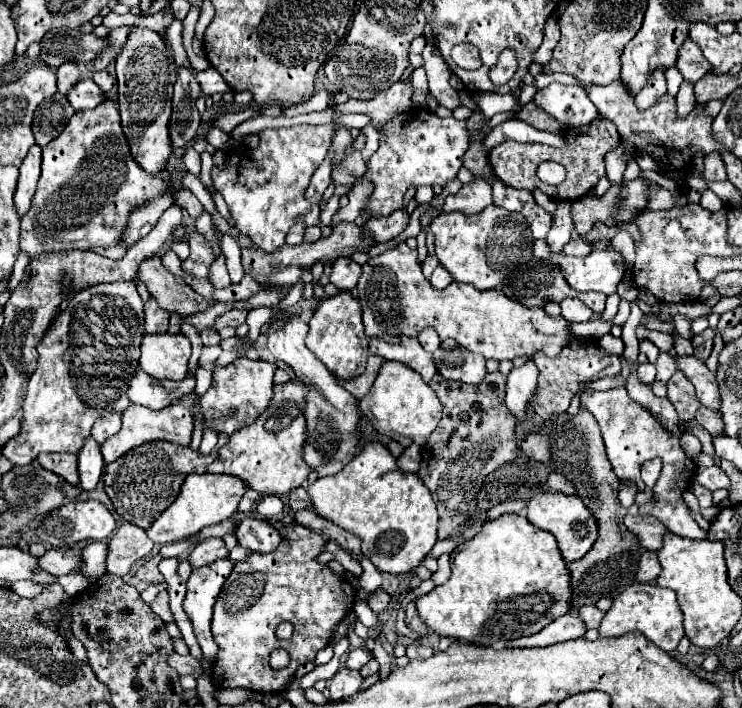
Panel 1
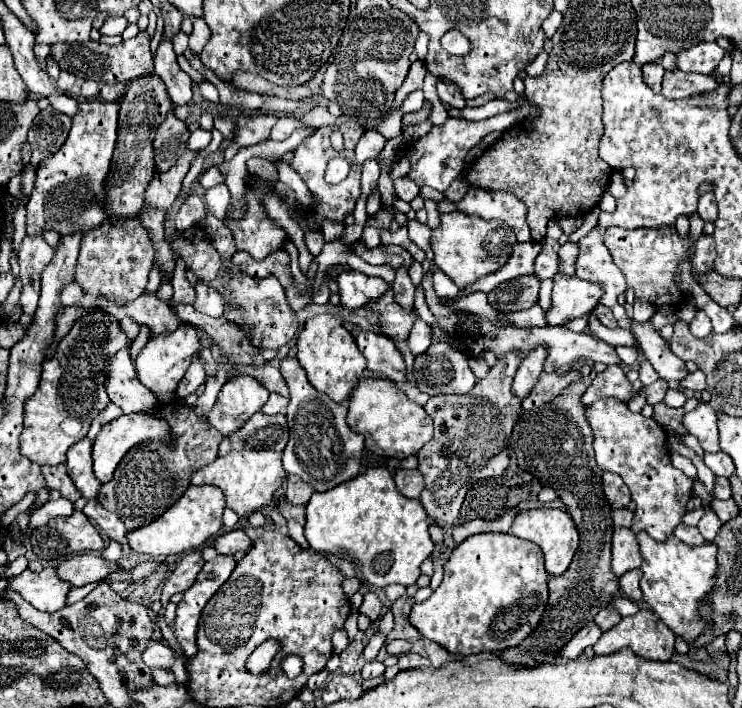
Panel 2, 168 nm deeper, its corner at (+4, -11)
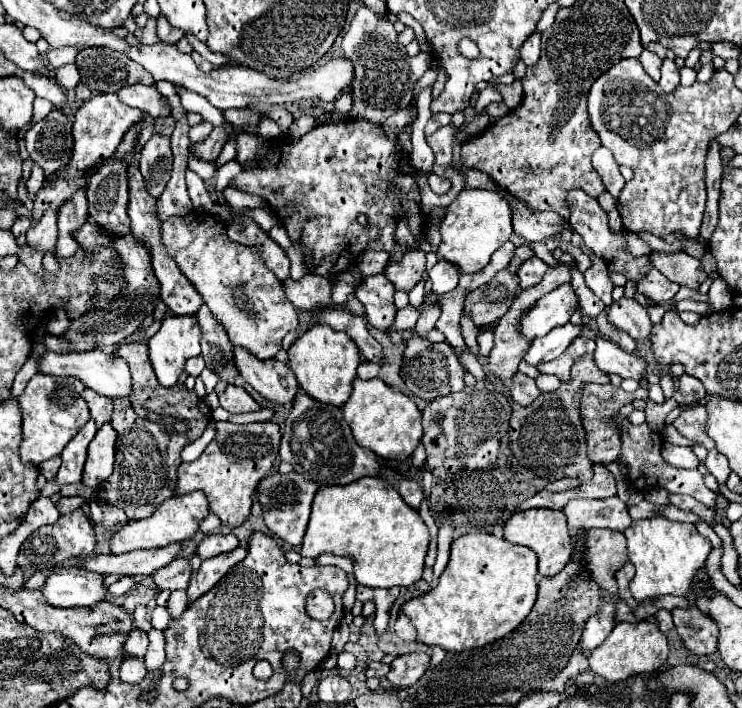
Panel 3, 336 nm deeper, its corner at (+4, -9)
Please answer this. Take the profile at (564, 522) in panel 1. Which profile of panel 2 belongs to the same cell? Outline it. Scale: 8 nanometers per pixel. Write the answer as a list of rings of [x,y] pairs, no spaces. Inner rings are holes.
[[[539,508],[539,510],[527,510],[527,512],[519,512],[513,520],[511,526],[511,534],[529,542],[535,542],[545,556],[545,570],[551,576],[559,576],[567,570],[567,566],[571,564],[573,554],[579,548],[579,534],[577,528],[571,520],[571,516],[565,510],[557,510],[557,508]]]

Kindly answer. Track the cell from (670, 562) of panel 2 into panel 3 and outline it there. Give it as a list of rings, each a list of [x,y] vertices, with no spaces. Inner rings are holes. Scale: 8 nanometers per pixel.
[[[663,516],[635,520],[627,530],[627,552],[637,572],[631,582],[631,594],[639,604],[655,602],[661,596],[689,596],[697,586],[697,574],[705,566],[711,542],[701,536],[695,524],[671,522]]]

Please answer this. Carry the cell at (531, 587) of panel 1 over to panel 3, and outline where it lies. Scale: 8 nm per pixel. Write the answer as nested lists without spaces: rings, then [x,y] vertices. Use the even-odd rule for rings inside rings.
[[[473,532],[459,536],[451,544],[451,560],[445,572],[439,576],[439,584],[409,602],[403,604],[403,612],[409,616],[417,630],[417,640],[427,646],[441,646],[447,652],[463,652],[483,648],[499,638],[505,638],[527,614],[537,598],[537,558],[531,548],[511,544],[505,538],[497,538],[487,532]]]

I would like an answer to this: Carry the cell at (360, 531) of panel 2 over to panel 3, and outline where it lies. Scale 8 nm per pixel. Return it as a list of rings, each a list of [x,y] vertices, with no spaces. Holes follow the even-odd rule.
[[[367,476],[347,486],[327,486],[315,494],[301,556],[317,558],[323,552],[347,556],[353,560],[353,572],[361,586],[393,588],[421,580],[427,544],[429,532],[419,512],[411,510],[391,484]]]

